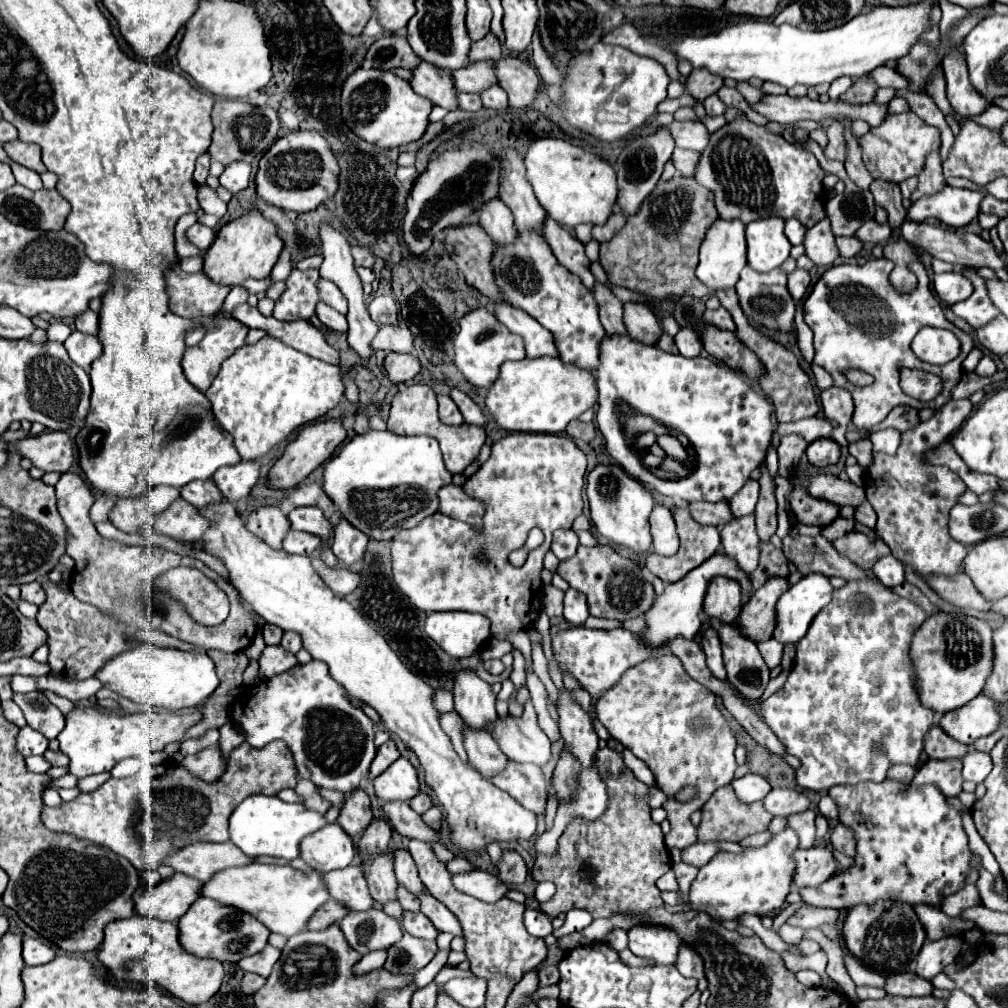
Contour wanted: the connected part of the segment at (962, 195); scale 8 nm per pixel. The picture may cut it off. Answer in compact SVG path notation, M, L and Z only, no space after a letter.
M946 186L940 194L924 196L918 202L914 202L908 208L906 220L924 222L926 218L934 216L934 218L938 218L940 222L944 222L948 226L962 228L978 216L980 200L984 196L986 196L984 190L972 192L972 190Z

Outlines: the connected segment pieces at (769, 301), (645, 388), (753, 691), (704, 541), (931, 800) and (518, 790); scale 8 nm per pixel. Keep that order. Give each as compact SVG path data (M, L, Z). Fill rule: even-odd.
M746 266L740 274L740 280L736 284L736 294L740 300L740 306L746 314L746 318L754 326L764 326L764 328L776 328L780 332L792 332L794 328L794 310L796 302L792 300L788 288L786 288L786 272L782 268L774 268L766 274L754 272L750 266Z
M606 334L600 342L596 384L600 392L596 420L606 438L606 450L648 490L656 490L684 502L730 500L766 456L772 436L772 406L764 396L750 388L742 372L730 370L720 362L702 356L684 358L680 354L668 354L658 346L640 344L626 334ZM622 402L634 408L638 414L646 414L656 422L688 436L688 442L698 454L698 468L680 480L656 478L626 442L620 424Z
M732 624L718 628L722 642L722 658L728 674L728 684L746 700L758 700L768 684L768 666L754 642L746 640Z
M676 506L672 510L674 514L674 520L678 524L678 534L680 534L680 550L674 554L674 556L656 556L656 554L650 554L646 558L646 566L648 570L662 578L664 582L676 582L680 578L684 578L692 568L700 566L704 560L708 560L710 556L714 556L720 548L720 534L714 526L702 526L698 524L696 520L692 520L692 514L688 512L688 506Z
M886 778L878 784L860 782L856 786L832 786L828 794L838 806L838 822L856 832L856 856L850 868L842 870L820 886L800 888L800 896L806 904L818 908L850 910L858 904L874 904L876 900L900 900L910 906L934 904L940 908L942 898L964 888L974 854L970 852L968 836L962 828L962 814L948 804L946 796L936 788L936 784L916 788L912 784Z
M508 760L508 768L492 776L492 784L536 814L546 808L546 782L536 764L516 764L514 760Z

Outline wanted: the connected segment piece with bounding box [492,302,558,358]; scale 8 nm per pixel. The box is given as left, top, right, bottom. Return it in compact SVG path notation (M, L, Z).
M492 304L492 310L496 318L514 334L520 334L526 344L526 354L528 358L538 358L538 356L558 356L554 336L552 332L544 330L540 322L536 322L528 312L514 308L510 304Z

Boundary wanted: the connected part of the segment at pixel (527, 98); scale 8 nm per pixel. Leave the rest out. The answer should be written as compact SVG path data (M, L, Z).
M518 58L498 60L496 76L500 86L508 92L508 102L512 108L528 108L538 94L540 78L536 70Z

